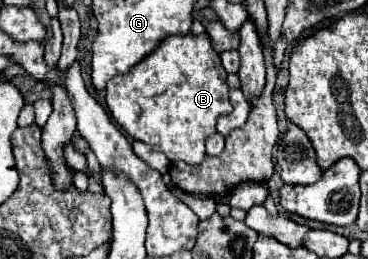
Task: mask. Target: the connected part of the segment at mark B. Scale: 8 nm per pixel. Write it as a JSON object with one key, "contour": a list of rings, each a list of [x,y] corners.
{"contour":[[[186,34],[186,36],[170,36],[170,38],[166,38],[148,58],[144,58],[142,62],[138,62],[128,74],[114,76],[114,80],[110,80],[110,84],[106,86],[106,106],[108,106],[110,114],[112,114],[112,118],[114,118],[114,120],[126,130],[126,134],[132,136],[134,140],[146,142],[152,150],[166,154],[166,158],[168,158],[170,162],[182,160],[182,162],[186,162],[186,164],[190,164],[190,166],[198,166],[198,164],[202,164],[202,160],[204,160],[204,156],[206,156],[206,146],[204,146],[204,144],[206,144],[206,138],[210,138],[210,136],[216,132],[216,122],[218,122],[218,118],[232,112],[232,104],[230,104],[228,94],[230,94],[230,88],[228,88],[228,84],[226,84],[226,70],[222,68],[220,56],[218,56],[218,52],[212,48],[210,38],[208,38],[206,34],[200,34],[200,36]]]}

